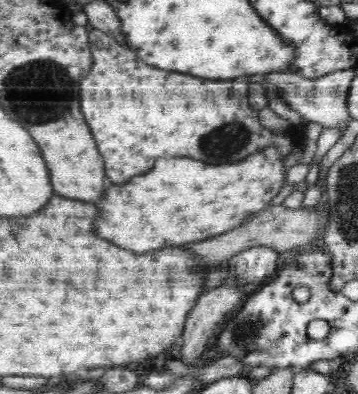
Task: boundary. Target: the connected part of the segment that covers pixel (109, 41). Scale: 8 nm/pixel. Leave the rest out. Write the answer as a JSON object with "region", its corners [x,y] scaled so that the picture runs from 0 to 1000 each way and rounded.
{"region":[[[268,71],[246,84],[246,102],[263,165],[243,195],[226,203],[223,269],[293,409],[304,459],[360,459],[388,439],[411,439],[439,398],[539,398],[584,419],[617,419],[673,409],[701,388],[723,388],[746,373],[765,373],[791,409],[813,409],[813,398],[858,398],[858,358],[824,335],[821,322],[757,327],[746,307],[729,307],[735,287],[723,287],[723,279],[693,261],[696,221],[679,211],[684,201],[584,206],[433,175],[388,150],[366,122],[344,117],[304,86]]]}

